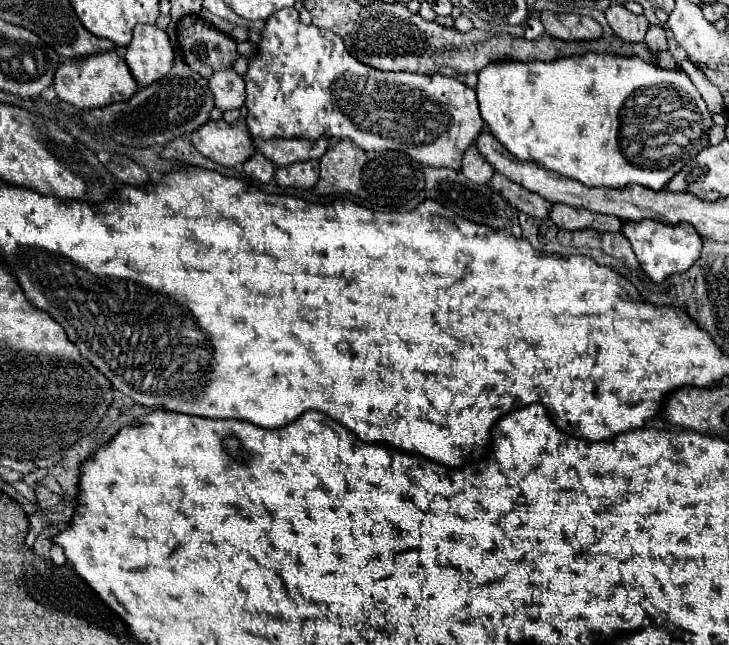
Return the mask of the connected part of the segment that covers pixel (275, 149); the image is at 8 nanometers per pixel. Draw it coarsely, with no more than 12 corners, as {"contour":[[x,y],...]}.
{"contour":[[254,140],[278,168],[318,160],[328,140]]}

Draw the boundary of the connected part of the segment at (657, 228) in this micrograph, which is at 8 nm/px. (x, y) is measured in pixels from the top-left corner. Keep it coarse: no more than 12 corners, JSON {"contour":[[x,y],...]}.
{"contour":[[626,222],[622,234],[654,282],[686,272],[702,250],[690,224]]}

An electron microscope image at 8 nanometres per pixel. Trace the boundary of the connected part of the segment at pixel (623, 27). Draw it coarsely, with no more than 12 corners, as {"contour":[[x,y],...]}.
{"contour":[[610,6],[606,20],[624,42],[642,42],[650,26],[624,6]]}

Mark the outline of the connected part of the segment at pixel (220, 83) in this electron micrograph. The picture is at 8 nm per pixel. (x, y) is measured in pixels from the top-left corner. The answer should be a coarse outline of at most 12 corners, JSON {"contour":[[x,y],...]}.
{"contour":[[234,70],[216,72],[208,86],[216,108],[244,104],[244,80]]}

